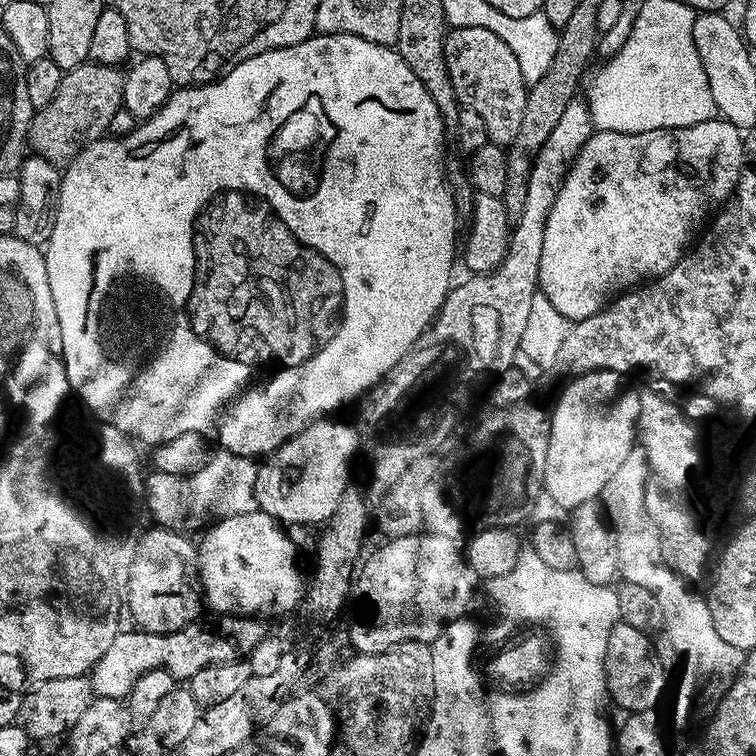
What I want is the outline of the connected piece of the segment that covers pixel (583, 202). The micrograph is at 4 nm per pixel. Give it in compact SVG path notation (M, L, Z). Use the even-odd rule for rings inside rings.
M721 118L698 122L689 128L659 128L645 132L593 131L578 158L568 167L566 178L554 198L554 206L550 206L550 214L546 218L546 236L542 238L542 256L538 262L539 295L550 298L550 303L558 310L558 314L565 316L569 322L575 322L582 318L590 318L590 314L599 312L621 292L629 291L641 282L654 280L657 276L666 274L688 251L690 245L697 239L698 233L709 223L713 213L735 190L736 183L746 167L743 138L745 137L740 129Z

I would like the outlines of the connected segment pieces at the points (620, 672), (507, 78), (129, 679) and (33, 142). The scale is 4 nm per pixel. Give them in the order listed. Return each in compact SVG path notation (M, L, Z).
M623 622L616 624L614 630L610 632L610 642L606 646L606 678L608 679L608 694L613 705L625 708L625 713L650 711L659 709L660 699L664 696L664 691L669 691L670 676L664 672L662 665L658 662L655 653L653 637L642 630L634 630L634 626Z
M470 26L452 28L445 35L444 57L460 107L476 111L486 126L489 141L507 150L522 126L529 90L529 85L522 78L518 58L514 58L514 50L510 50L494 30Z
M209 615L187 624L177 632L158 634L135 630L132 633L118 633L114 642L110 642L110 650L96 663L90 673L92 691L96 696L105 696L114 700L128 698L135 684L144 674L162 668L168 671L176 682L188 682L200 670L208 666L225 664L235 660L248 660L258 642L269 635L263 619L254 616L221 616Z
M85 62L79 64L78 66L74 66L73 68L67 69L65 71L64 77L62 78L62 82L58 85L58 94L54 94L54 99L50 102L46 102L46 106L42 106L41 108L35 109L32 114L32 121L30 122L30 130L28 131L28 142L31 148L31 151L35 153L35 155L41 156L42 158L46 158L50 162L54 162L55 164L64 166L71 162L74 157L76 157L87 144L92 144L95 140L101 139L107 133L108 127L110 126L110 120L114 116L115 112L122 107L124 103L124 72L121 71L119 67L115 64L94 64L91 62Z

